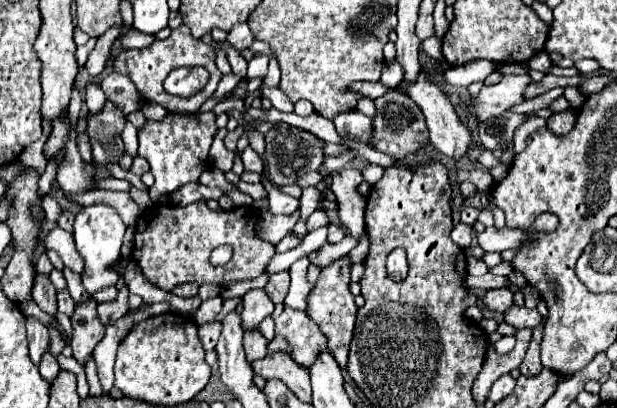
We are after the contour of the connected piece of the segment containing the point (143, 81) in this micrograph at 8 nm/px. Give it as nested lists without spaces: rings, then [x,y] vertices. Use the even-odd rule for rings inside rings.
[[[184,24],[178,26],[176,30],[172,30],[170,38],[166,40],[154,40],[152,46],[148,48],[140,48],[140,50],[124,50],[116,60],[114,60],[114,70],[116,72],[122,72],[122,74],[128,74],[132,78],[132,82],[138,86],[140,94],[144,100],[150,100],[150,102],[156,102],[160,106],[164,106],[168,112],[198,112],[198,108],[214,94],[216,90],[216,84],[220,82],[222,78],[222,72],[216,68],[216,62],[214,62],[214,50],[204,44],[202,40],[194,38],[190,34],[190,28],[186,28]],[[180,66],[202,66],[210,72],[210,80],[208,84],[194,96],[190,98],[178,98],[178,96],[172,96],[164,90],[164,80],[166,76],[174,70],[174,68],[180,68]]]

